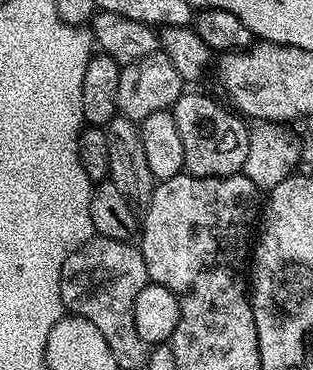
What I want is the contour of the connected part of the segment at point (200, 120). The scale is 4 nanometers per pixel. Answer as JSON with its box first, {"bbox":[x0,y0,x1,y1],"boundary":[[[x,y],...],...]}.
{"bbox":[171,89,250,179],"boundary":[[[197,89],[186,90],[171,108],[183,141],[185,171],[200,179],[221,179],[224,175],[244,172],[250,133],[250,128],[245,127],[246,120],[224,102],[216,103],[211,96],[193,90]]]}

